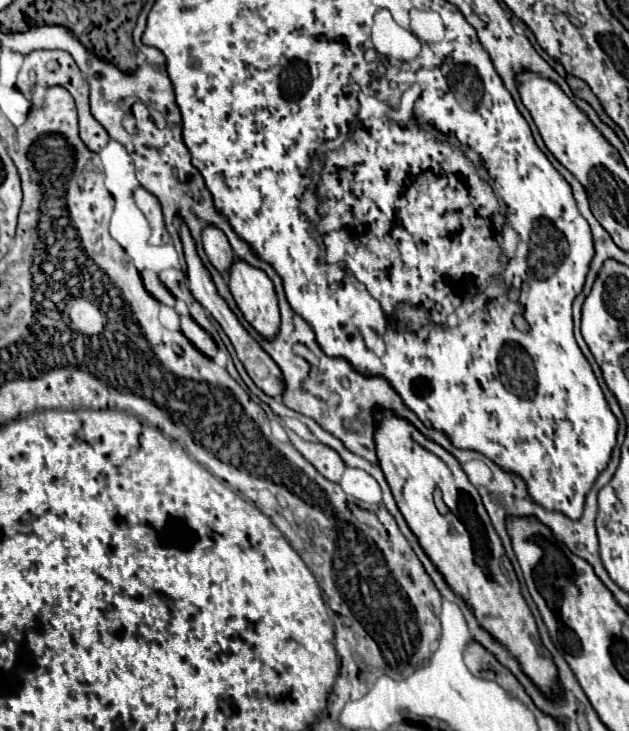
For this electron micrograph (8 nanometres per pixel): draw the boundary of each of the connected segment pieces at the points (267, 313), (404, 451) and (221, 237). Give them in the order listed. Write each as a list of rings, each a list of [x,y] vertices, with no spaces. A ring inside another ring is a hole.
[[[235,260],[229,268],[229,290],[249,324],[261,336],[273,338],[279,328],[279,306],[271,278],[245,260]]]
[[[375,408],[373,420],[375,420],[373,438],[375,438],[379,466],[385,474],[385,480],[395,496],[395,502],[397,502],[403,518],[407,520],[409,528],[415,532],[415,536],[419,538],[419,544],[423,546],[427,556],[433,560],[437,570],[445,576],[445,580],[449,580],[449,586],[457,594],[461,594],[467,600],[467,604],[475,610],[479,624],[485,630],[489,630],[509,652],[513,652],[513,656],[517,656],[523,672],[539,688],[545,688],[545,692],[553,692],[553,680],[557,680],[557,668],[551,660],[551,654],[545,650],[545,646],[539,640],[535,618],[521,596],[519,580],[517,580],[515,570],[513,570],[513,566],[503,550],[503,544],[501,544],[501,540],[499,540],[499,536],[497,536],[497,532],[495,532],[495,528],[485,512],[481,496],[479,496],[477,488],[469,482],[459,460],[453,454],[449,454],[445,448],[441,448],[437,442],[423,436],[409,420],[399,418],[391,410]],[[435,486],[439,486],[443,492],[443,502],[449,508],[447,514],[439,514],[439,510],[435,508],[435,502],[433,502],[433,488]]]
[[[211,224],[205,226],[203,228],[203,248],[205,248],[209,260],[213,262],[213,266],[219,272],[227,274],[229,264],[235,260],[235,254],[233,254],[233,248],[231,248],[227,236],[219,228],[215,228]]]

